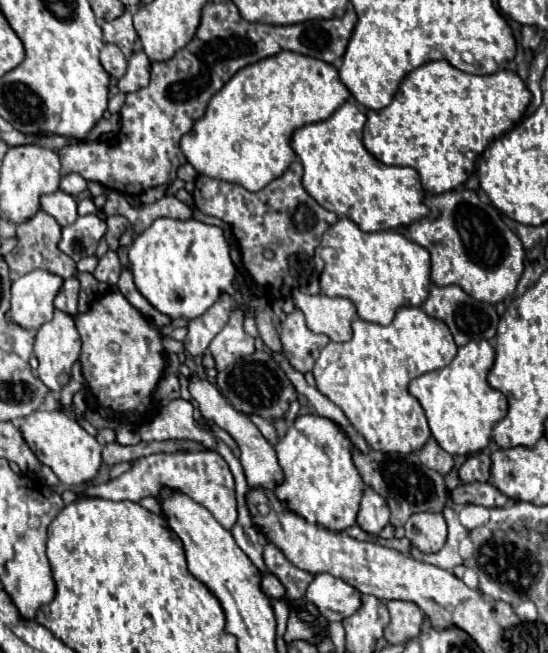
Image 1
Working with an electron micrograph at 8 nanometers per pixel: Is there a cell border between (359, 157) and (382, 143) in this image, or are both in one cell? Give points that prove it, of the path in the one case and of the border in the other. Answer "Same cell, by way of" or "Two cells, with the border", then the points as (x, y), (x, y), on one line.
Two cells, with the border (366, 111), (367, 121), (363, 130), (364, 147), (378, 161), (382, 161), (384, 165), (413, 167), (416, 169), (420, 176), (423, 192), (426, 195)

